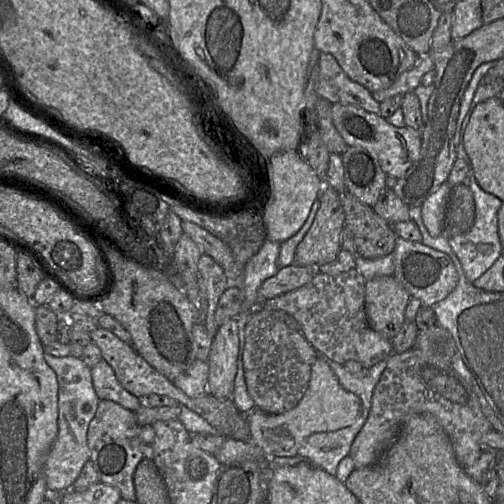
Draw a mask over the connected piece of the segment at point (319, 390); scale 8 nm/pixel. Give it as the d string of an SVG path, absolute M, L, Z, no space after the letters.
M317 358L308 388L296 407L281 414L268 414L257 409L244 415L247 416L253 444L270 457L293 457L298 455L298 450L310 435L348 427L355 422L361 410L360 398L345 390L327 362Z

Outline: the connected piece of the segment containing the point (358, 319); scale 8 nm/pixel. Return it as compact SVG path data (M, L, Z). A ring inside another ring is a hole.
M355 268L338 275L316 272L313 279L306 285L268 299L261 303L259 307L271 311L284 311L292 315L301 325L302 335L311 346L332 361L343 365L349 360L356 360L369 368L387 359L393 353L393 349L391 340L373 330L368 323L364 310L366 282L363 275Z

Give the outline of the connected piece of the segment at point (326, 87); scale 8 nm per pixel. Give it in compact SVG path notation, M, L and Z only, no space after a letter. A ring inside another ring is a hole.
M329 53L319 56L319 78L316 92L330 103L351 104L370 113L380 114L380 103L361 84L351 80Z

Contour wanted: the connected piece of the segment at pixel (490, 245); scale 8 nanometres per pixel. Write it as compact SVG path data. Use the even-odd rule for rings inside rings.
M469 165L469 187L472 191L475 211L474 221L469 230L459 233L448 239L448 243L461 262L463 271L468 281L473 282L486 272L498 257L503 253L503 248L498 235L497 213L502 205L498 197L485 192L478 184L474 172Z

